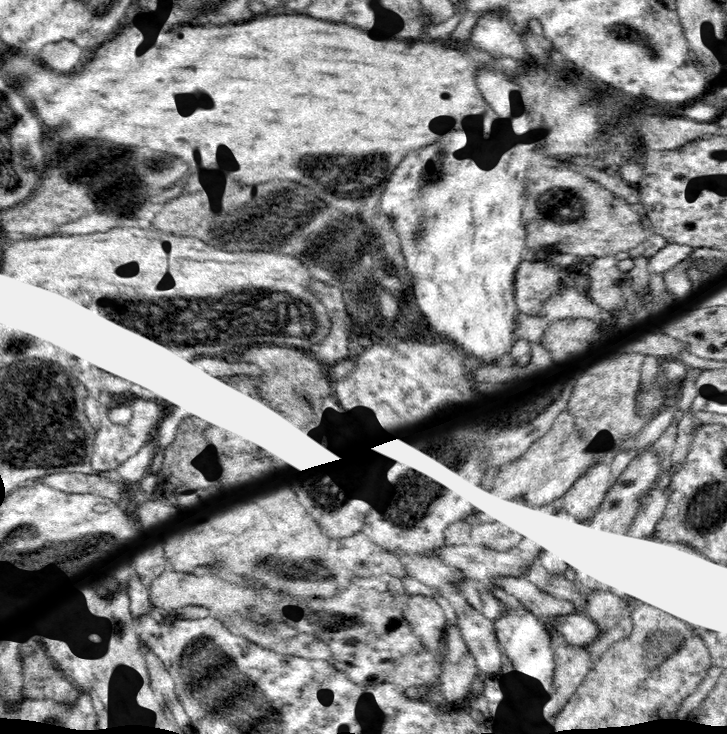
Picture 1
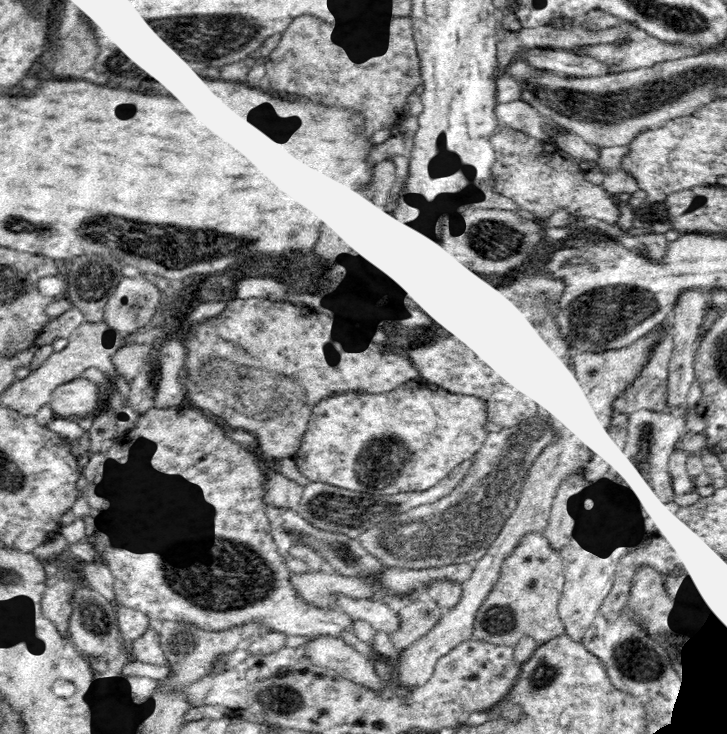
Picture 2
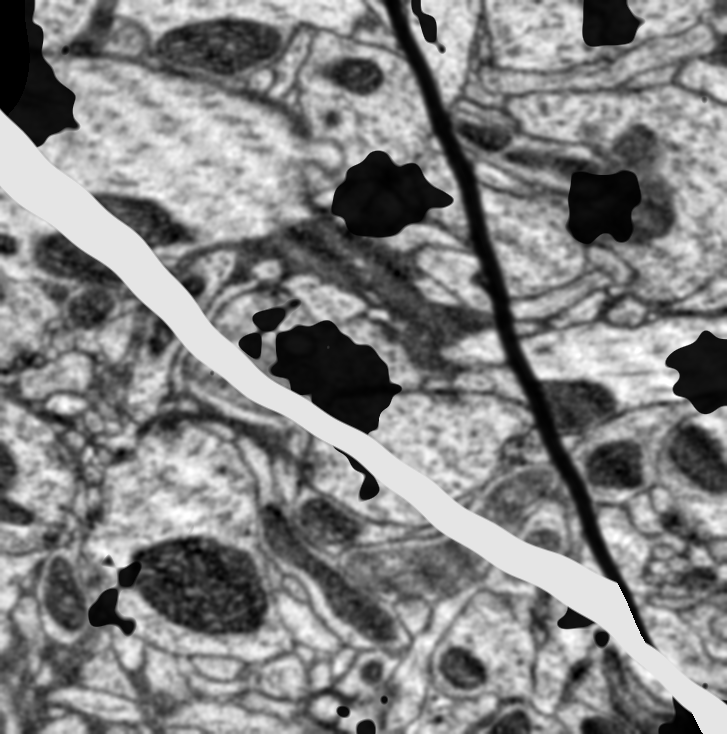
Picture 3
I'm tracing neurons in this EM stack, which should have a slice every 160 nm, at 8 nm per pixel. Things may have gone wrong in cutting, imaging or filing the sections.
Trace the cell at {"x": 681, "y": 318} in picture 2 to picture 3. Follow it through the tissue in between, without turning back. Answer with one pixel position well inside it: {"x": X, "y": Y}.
{"x": 648, "y": 521}

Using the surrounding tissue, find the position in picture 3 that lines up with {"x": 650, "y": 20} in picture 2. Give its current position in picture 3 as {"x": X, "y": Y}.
{"x": 646, "y": 88}

